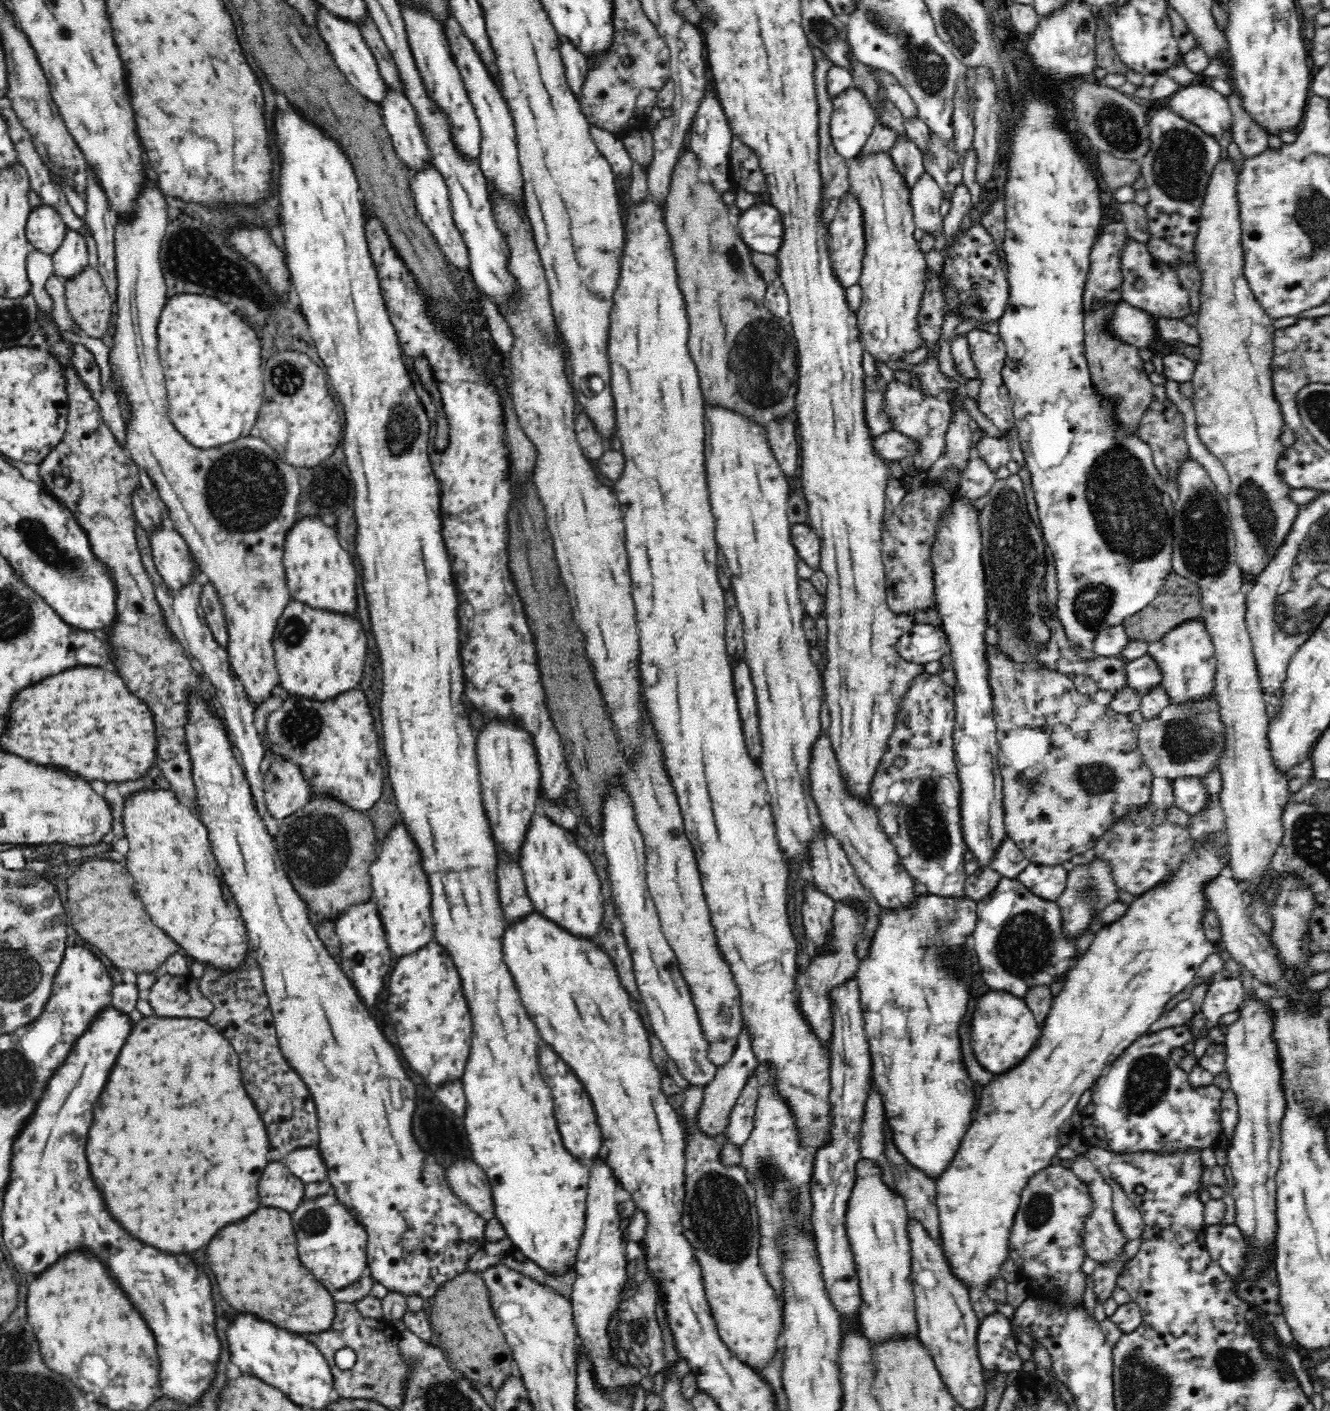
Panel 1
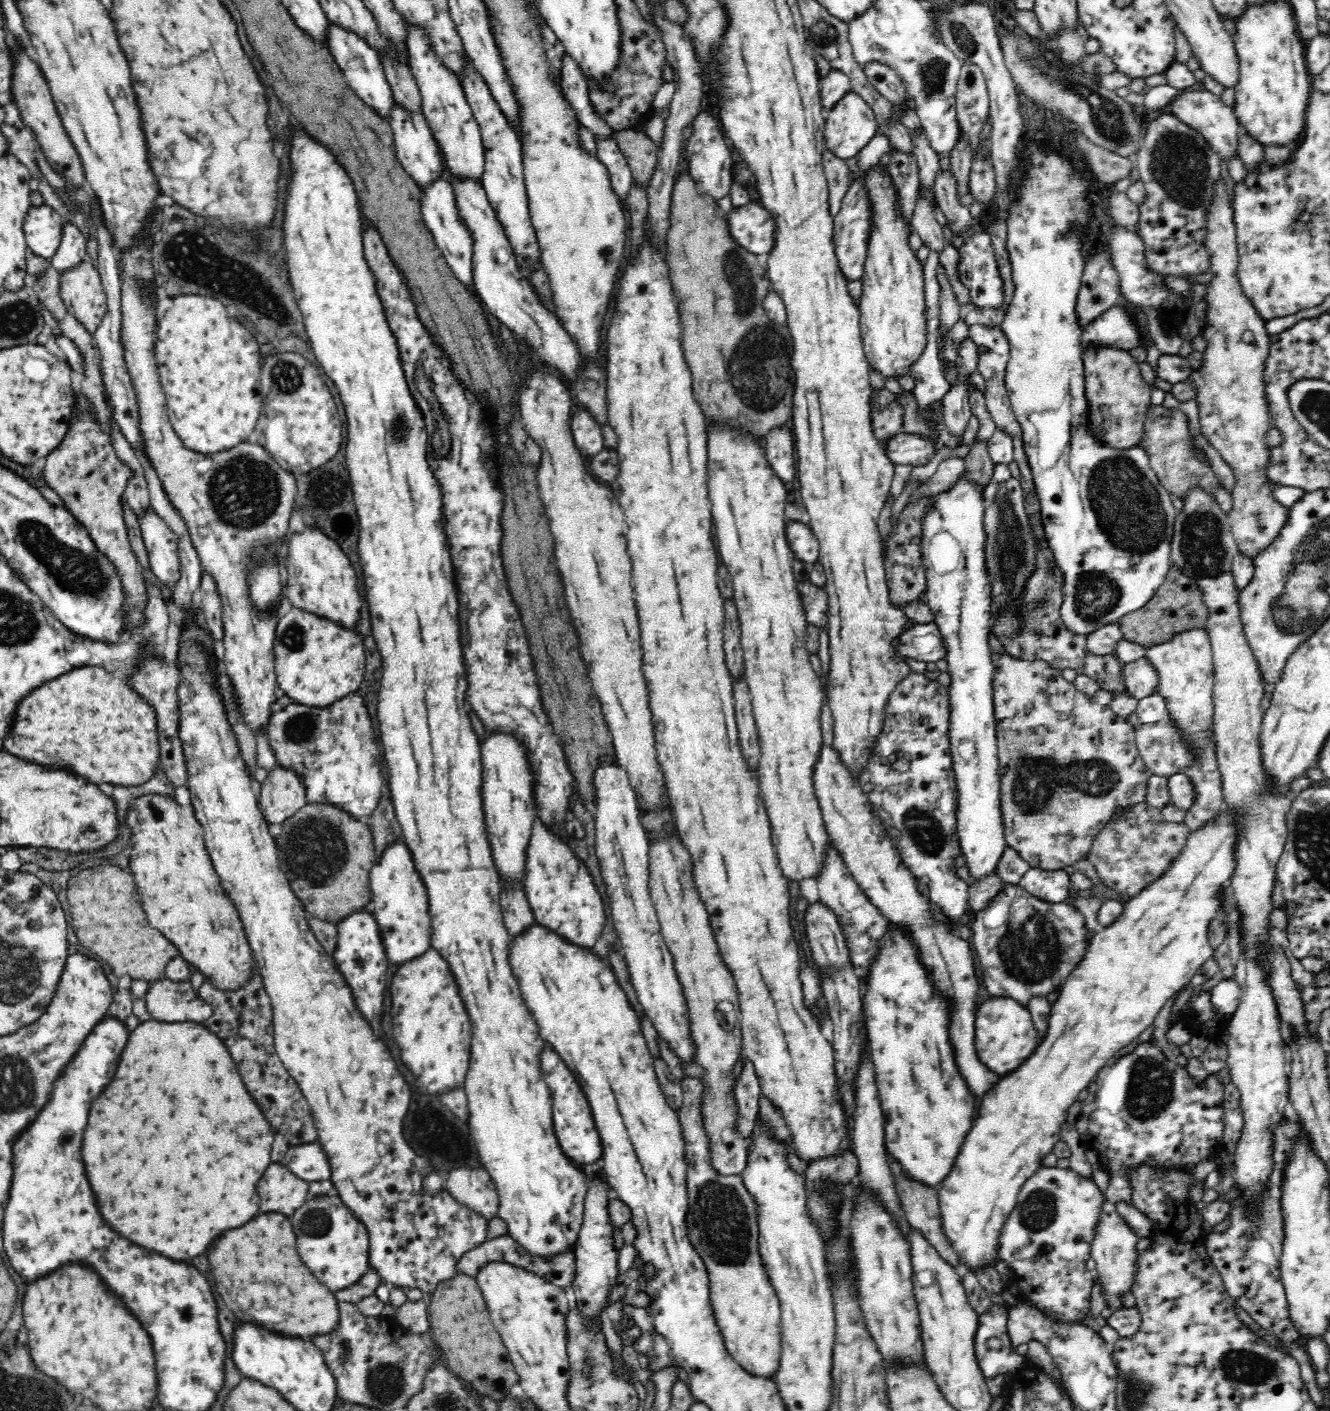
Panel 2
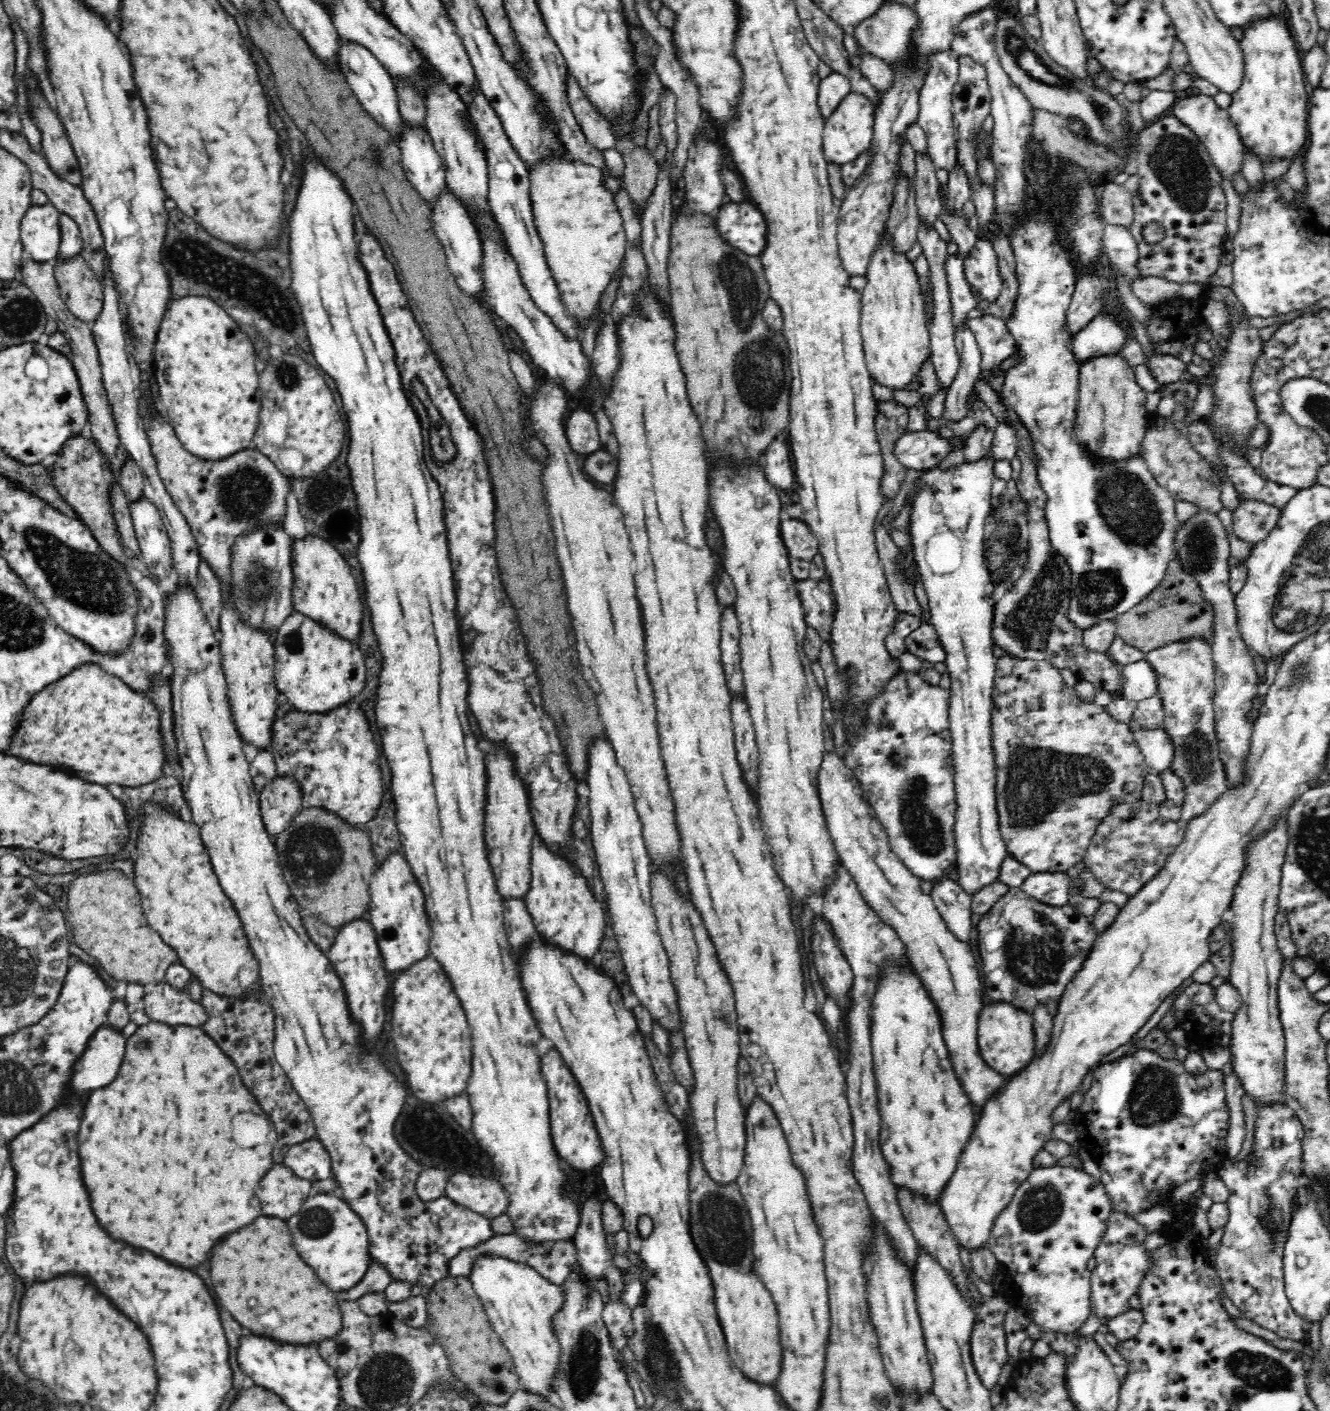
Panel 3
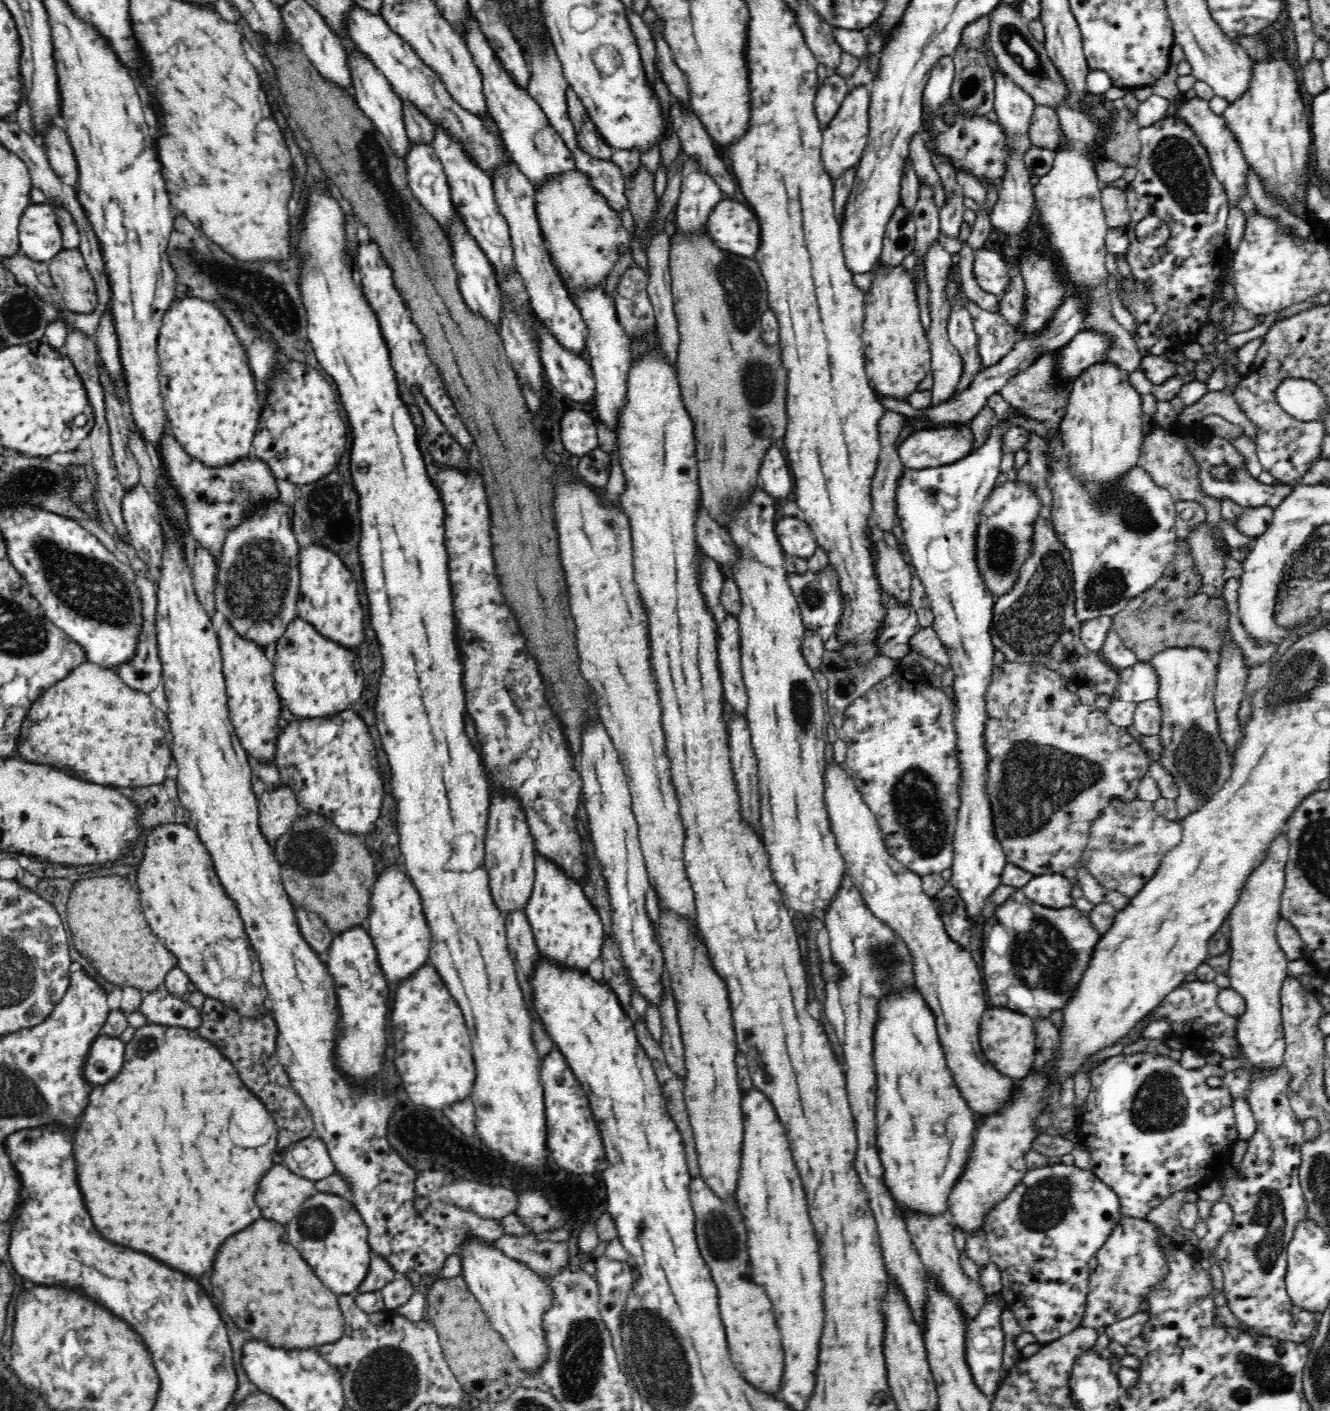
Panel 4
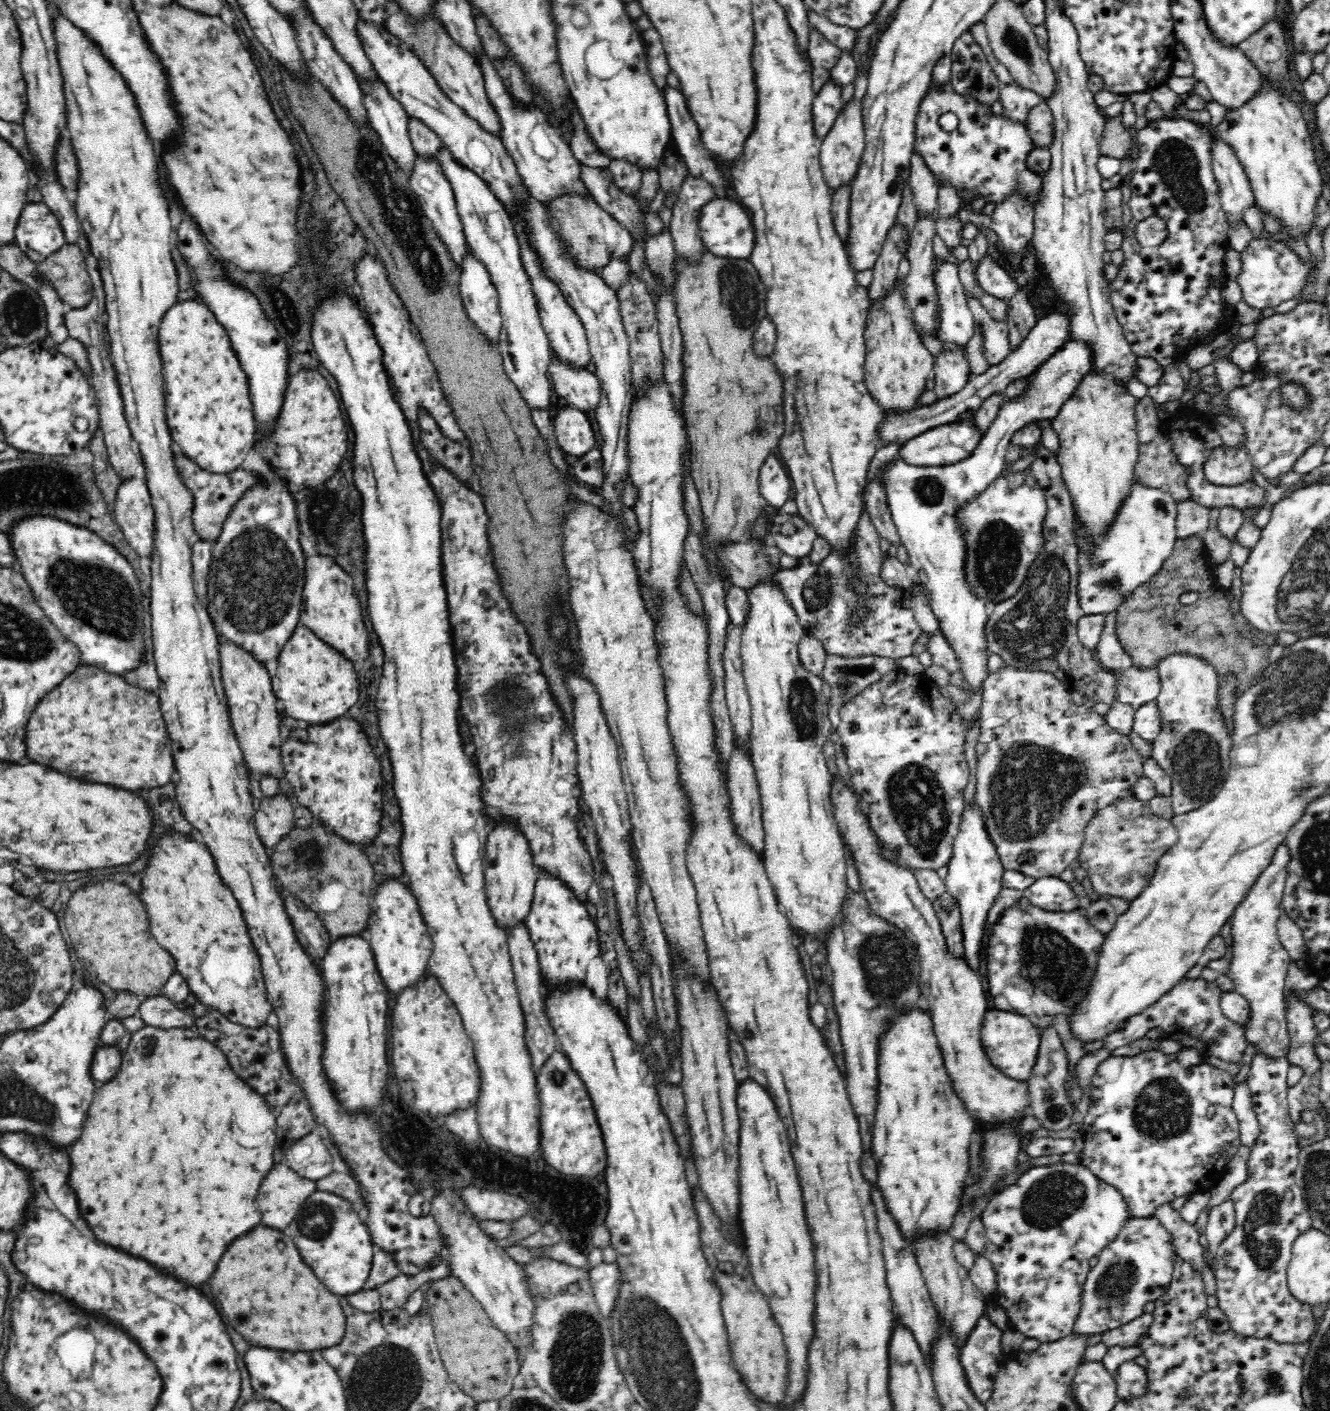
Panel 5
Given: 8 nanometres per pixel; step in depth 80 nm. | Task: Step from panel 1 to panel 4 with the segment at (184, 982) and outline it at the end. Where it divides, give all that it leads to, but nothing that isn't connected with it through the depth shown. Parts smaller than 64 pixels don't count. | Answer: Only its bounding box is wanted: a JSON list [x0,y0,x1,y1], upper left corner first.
[139,988,202,1029]

